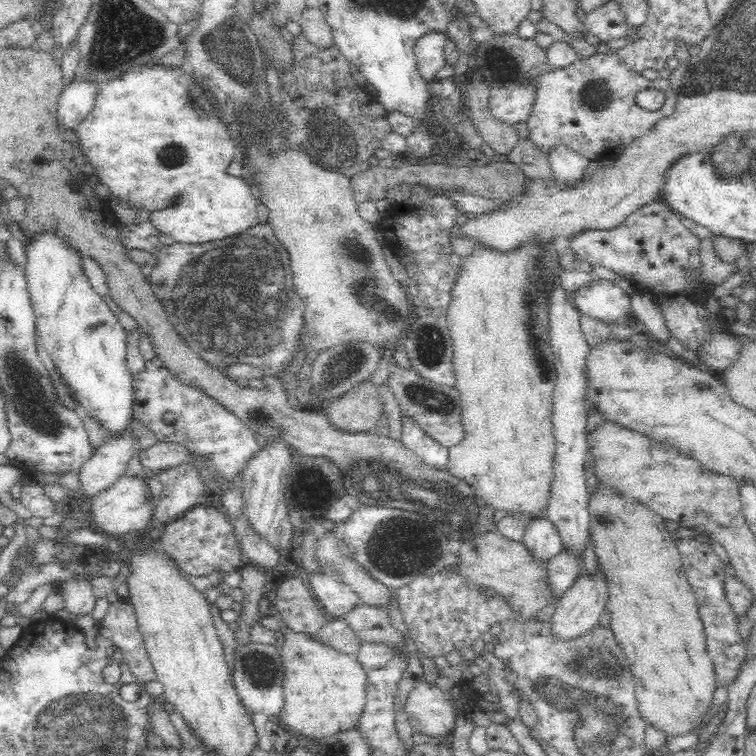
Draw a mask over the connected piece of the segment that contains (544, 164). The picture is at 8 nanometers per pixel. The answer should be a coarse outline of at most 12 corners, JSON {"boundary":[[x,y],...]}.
{"boundary":[[520,138],[504,157],[518,165],[527,179],[549,181],[547,158]]}

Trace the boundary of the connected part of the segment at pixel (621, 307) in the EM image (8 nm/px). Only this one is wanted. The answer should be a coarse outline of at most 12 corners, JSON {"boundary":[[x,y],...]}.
{"boundary":[[607,279],[580,287],[581,315],[624,322],[629,296]]}

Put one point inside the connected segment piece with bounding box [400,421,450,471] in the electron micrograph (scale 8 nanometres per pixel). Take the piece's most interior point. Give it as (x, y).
(413, 438)

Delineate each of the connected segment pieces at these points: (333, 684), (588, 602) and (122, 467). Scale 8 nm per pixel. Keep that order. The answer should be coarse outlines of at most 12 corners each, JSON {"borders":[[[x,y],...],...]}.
{"borders":[[[282,628],[280,726],[313,743],[356,728],[360,663]],[[598,575],[576,581],[548,619],[555,642],[599,628],[608,598]],[[130,433],[105,439],[83,464],[84,497],[109,488],[137,453]]]}

